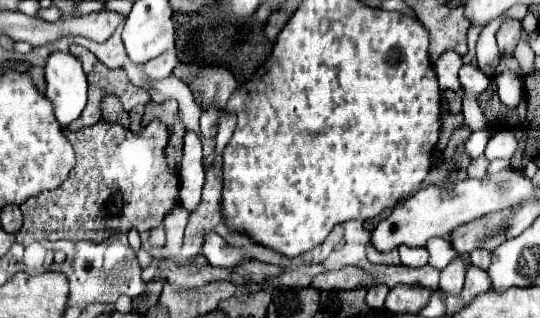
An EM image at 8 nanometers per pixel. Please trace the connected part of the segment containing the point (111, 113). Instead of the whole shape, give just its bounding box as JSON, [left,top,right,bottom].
[100,95,130,127]

